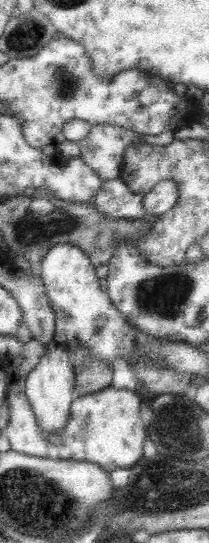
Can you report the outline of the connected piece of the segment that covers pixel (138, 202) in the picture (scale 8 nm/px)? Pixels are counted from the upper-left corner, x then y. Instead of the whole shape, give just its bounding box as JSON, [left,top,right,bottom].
[92,176,146,220]

